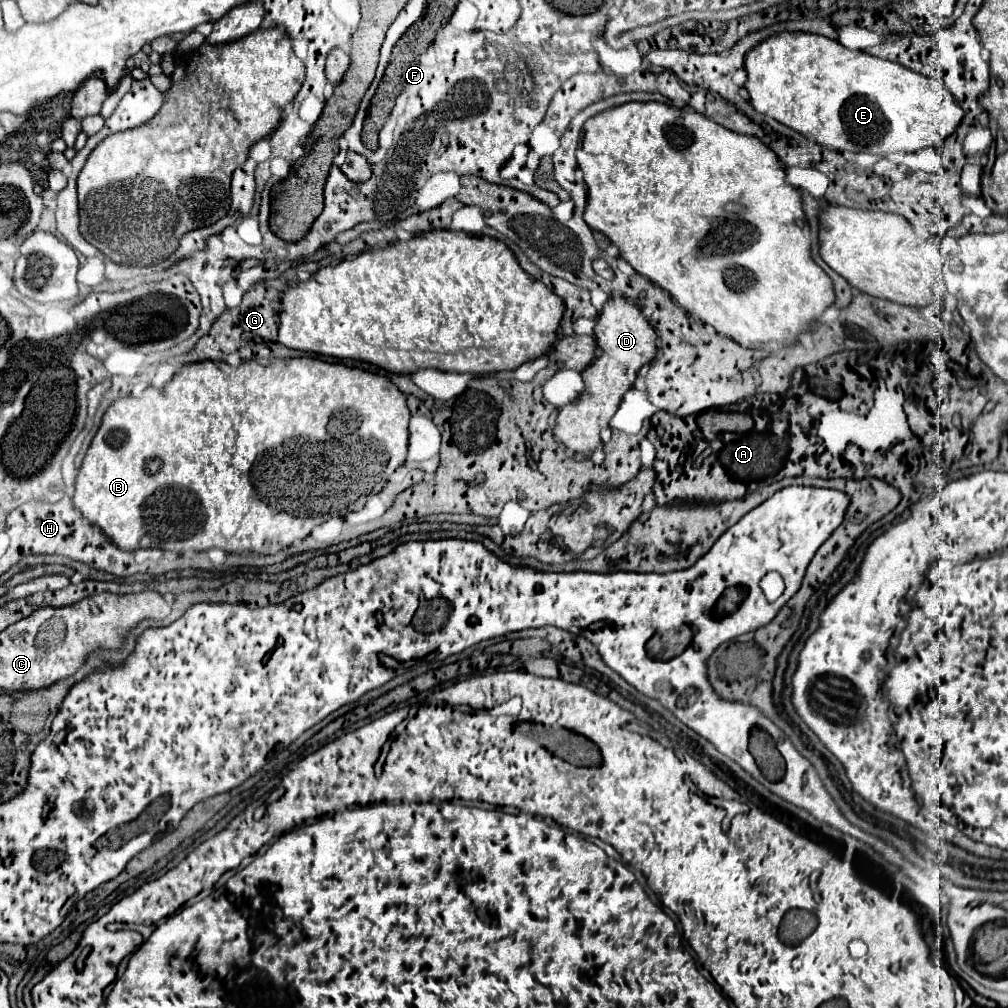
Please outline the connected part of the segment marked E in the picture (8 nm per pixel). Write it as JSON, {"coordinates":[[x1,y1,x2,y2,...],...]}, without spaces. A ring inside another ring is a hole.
{"coordinates":[[782,32,760,42,746,54,746,90,750,104,764,116,804,134,836,152,868,152,886,156,892,152,918,152,934,146,942,148,946,138,956,132,964,118,964,110,952,98,938,78,922,76,896,62,880,60,860,50,844,48,838,40,830,40,804,32]]}

